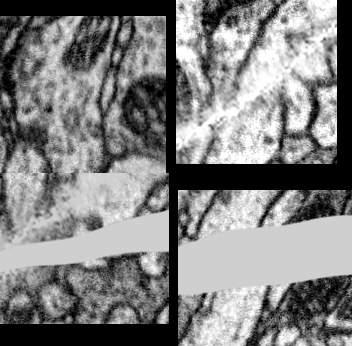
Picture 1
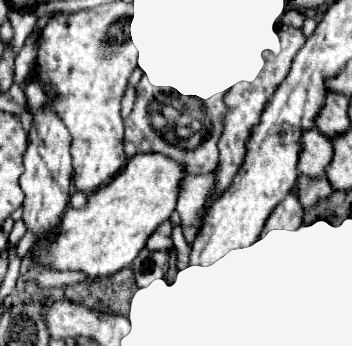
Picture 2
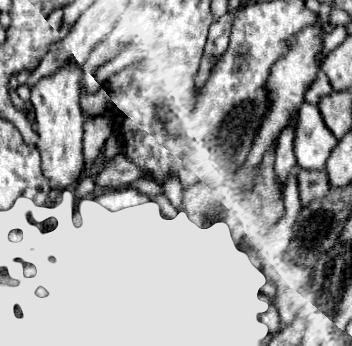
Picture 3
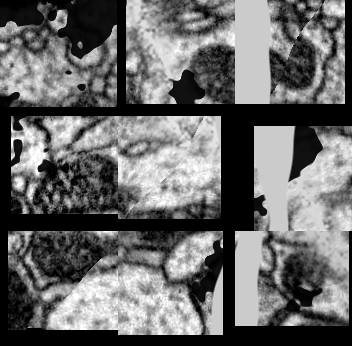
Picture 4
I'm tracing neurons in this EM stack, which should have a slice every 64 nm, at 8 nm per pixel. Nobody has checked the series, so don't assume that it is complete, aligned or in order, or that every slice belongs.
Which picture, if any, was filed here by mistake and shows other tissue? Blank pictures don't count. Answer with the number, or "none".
4

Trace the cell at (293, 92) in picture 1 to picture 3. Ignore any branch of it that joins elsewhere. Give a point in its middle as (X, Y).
(314, 143)

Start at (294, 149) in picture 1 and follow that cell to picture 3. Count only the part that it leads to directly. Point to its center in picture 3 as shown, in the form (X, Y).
(313, 184)

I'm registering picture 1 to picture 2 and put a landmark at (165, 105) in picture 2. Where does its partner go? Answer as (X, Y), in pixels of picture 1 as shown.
(142, 98)

